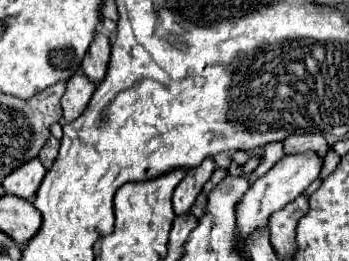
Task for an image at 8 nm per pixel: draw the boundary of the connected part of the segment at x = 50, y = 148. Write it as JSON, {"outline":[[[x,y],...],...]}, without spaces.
{"outline":[[[51,136],[51,140],[43,146],[43,152],[39,154],[39,160],[43,162],[43,166],[45,166],[47,170],[49,170],[49,168],[51,168],[51,164],[55,162],[57,152],[59,152],[59,140],[57,140],[55,136]]]}

